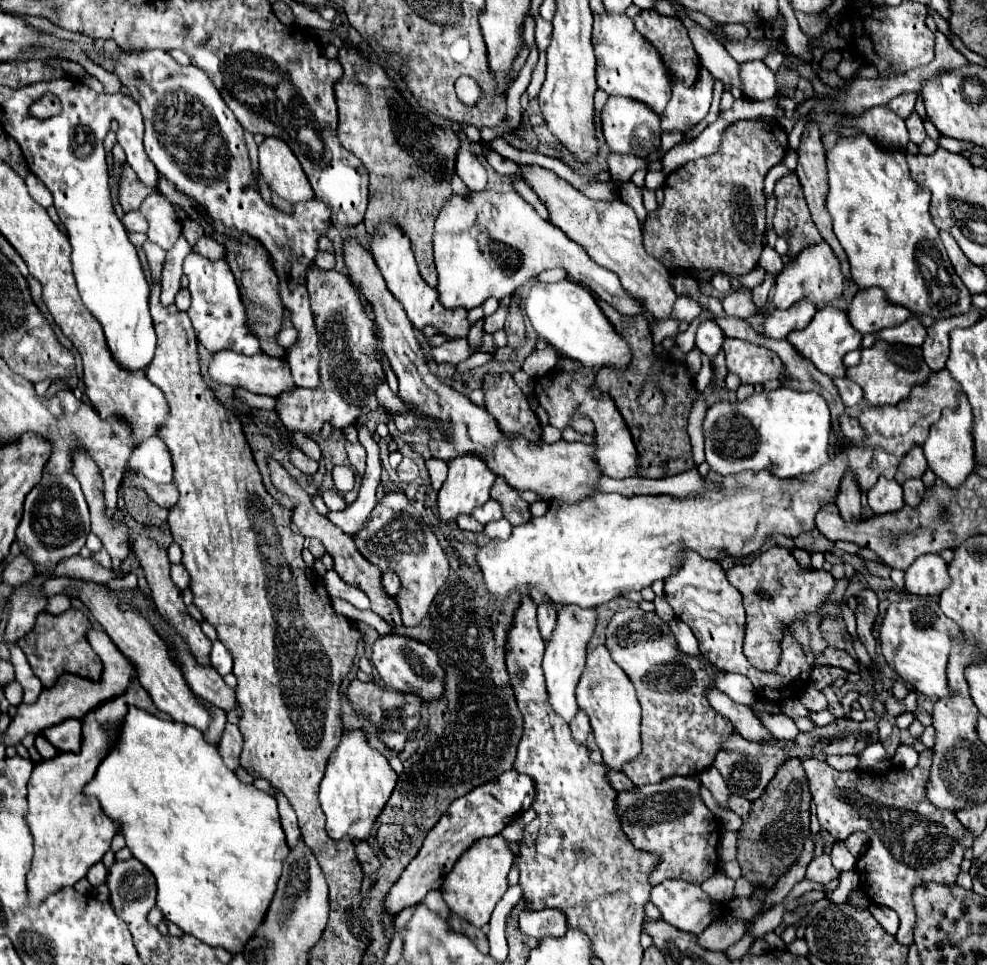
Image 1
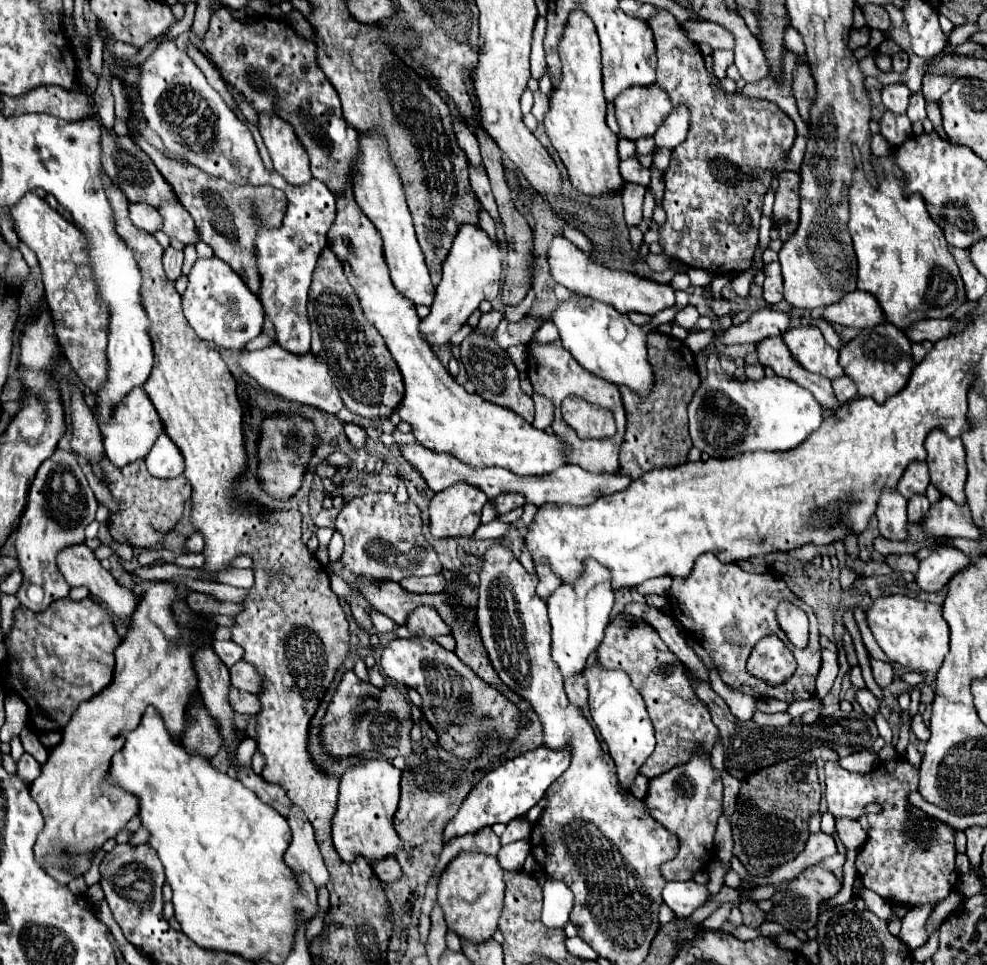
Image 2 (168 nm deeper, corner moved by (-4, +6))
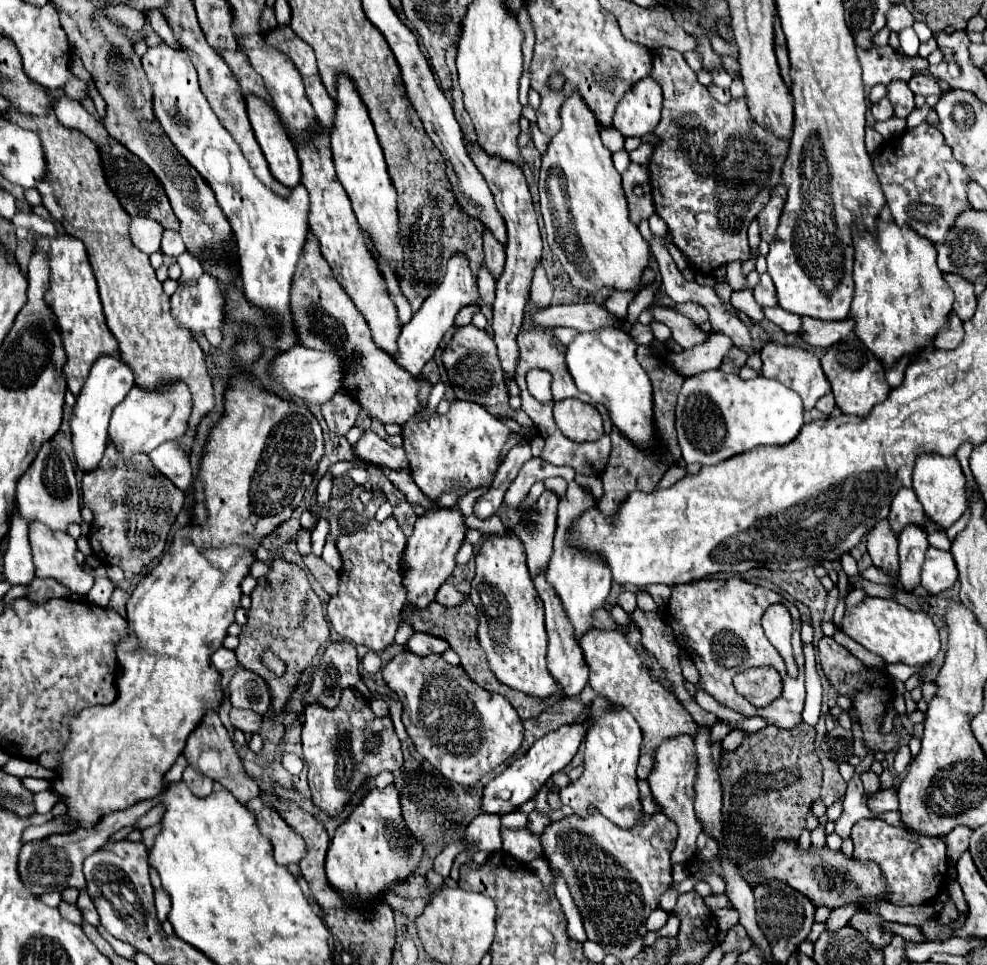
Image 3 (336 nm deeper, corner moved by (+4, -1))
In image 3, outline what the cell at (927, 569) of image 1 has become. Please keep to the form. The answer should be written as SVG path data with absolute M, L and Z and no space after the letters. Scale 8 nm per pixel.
M929 548L921 570L921 586L931 594L939 594L957 582L957 568L953 556L945 550Z

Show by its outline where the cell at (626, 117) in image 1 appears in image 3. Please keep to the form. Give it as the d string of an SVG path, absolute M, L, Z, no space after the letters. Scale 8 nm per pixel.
M643 78L617 104L613 126L627 136L645 136L655 130L661 118L661 86L651 78Z

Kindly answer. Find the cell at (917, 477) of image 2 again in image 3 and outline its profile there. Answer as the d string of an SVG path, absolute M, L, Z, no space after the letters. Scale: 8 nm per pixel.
M901 488L897 492L887 520L889 520L891 530L895 534L901 534L901 528L909 526L909 522L917 522L917 526L921 526L921 530L925 530L923 506L921 506L921 502L917 500L917 496L911 488Z

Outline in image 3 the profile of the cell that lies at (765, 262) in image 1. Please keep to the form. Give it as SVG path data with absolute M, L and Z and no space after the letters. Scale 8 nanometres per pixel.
M761 274L761 282L755 286L753 296L755 296L755 300L757 300L759 306L777 306L775 286L773 286L769 274Z

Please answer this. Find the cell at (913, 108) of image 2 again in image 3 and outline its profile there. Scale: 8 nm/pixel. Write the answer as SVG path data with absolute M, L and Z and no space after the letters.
M889 82L887 98L889 98L889 102L893 102L895 116L899 116L899 118L907 118L915 108L913 92L909 90L907 82Z

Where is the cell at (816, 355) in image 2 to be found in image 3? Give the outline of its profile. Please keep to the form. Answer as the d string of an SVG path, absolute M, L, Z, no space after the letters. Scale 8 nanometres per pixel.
M767 342L763 348L761 348L761 360L763 360L763 372L761 376L763 378L771 378L771 380L777 380L781 382L783 386L791 388L793 392L797 392L803 400L803 406L805 410L811 410L815 406L815 402L825 396L831 386L821 370L821 364L819 364L819 358L807 350L801 350L797 346L781 346L777 342Z

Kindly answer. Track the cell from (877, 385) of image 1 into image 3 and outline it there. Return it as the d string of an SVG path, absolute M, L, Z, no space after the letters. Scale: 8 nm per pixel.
M849 334L841 342L833 344L821 356L821 368L825 370L825 376L831 382L831 392L835 396L835 404L843 414L867 416L871 412L871 408L875 404L881 404L889 394L889 386L885 382L885 368L863 346L863 342L855 338L855 334Z

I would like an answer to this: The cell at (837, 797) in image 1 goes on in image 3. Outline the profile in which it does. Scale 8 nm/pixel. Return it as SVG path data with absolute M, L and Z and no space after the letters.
M859 820L853 826L853 844L857 860L875 860L891 888L889 902L899 906L919 906L931 902L939 892L941 886L947 882L947 856L945 856L945 842L941 838L919 838L913 834L905 834L905 830L891 826L883 820Z

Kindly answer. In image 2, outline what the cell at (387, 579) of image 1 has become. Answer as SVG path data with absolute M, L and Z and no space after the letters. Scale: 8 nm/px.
M441 575L433 577L407 577L399 583L409 593L441 593L445 587L445 579Z

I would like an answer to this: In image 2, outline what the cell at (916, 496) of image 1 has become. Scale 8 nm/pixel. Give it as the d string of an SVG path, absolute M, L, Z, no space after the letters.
M911 495L909 497L909 507L907 507L907 515L911 523L917 523L923 519L923 515L929 511L929 499L927 495Z

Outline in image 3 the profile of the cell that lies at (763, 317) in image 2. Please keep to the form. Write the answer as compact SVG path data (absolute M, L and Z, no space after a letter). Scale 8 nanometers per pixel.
M711 334L709 340L703 344L683 350L681 354L669 354L667 362L669 362L669 366L673 366L673 370L677 370L677 374L687 378L697 372L719 368L723 358L731 350L731 346L733 346L733 342L729 336Z

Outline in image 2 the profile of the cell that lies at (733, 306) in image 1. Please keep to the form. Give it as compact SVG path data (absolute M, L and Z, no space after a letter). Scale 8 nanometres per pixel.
M711 299L709 305L711 305L711 309L713 309L715 315L729 315L733 303L729 299Z

